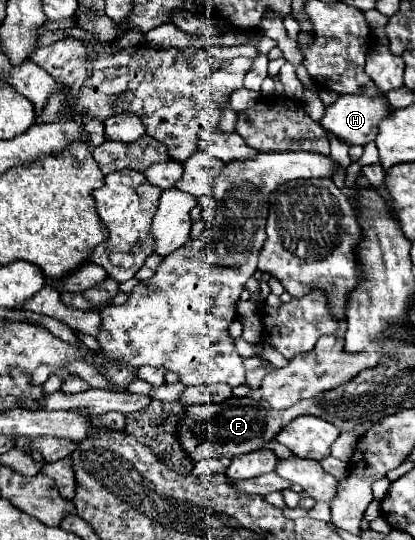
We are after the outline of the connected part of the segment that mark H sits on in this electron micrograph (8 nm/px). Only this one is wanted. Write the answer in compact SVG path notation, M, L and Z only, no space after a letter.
M339 95L339 99L325 107L325 115L321 119L321 127L343 139L347 145L367 145L375 141L381 119L387 117L387 103L355 97L355 95Z

